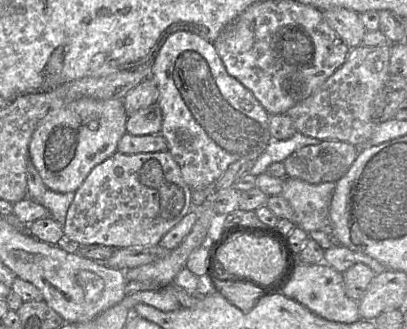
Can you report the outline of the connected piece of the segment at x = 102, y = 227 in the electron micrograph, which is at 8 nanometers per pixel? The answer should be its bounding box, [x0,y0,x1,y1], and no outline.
[62,150,192,246]

